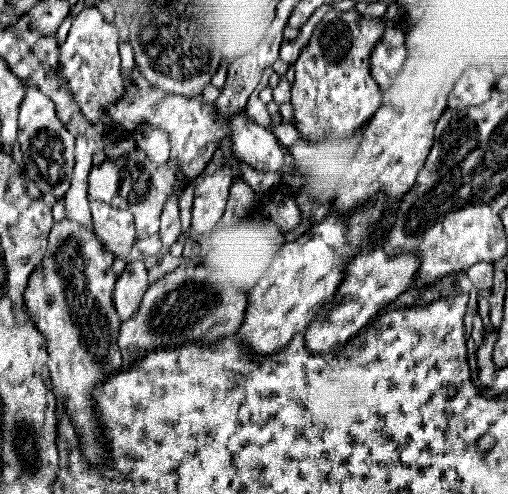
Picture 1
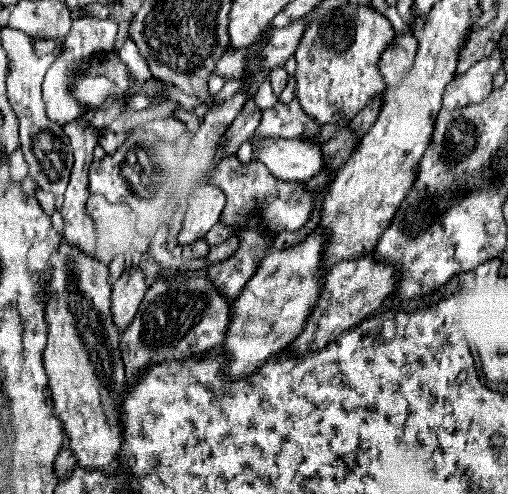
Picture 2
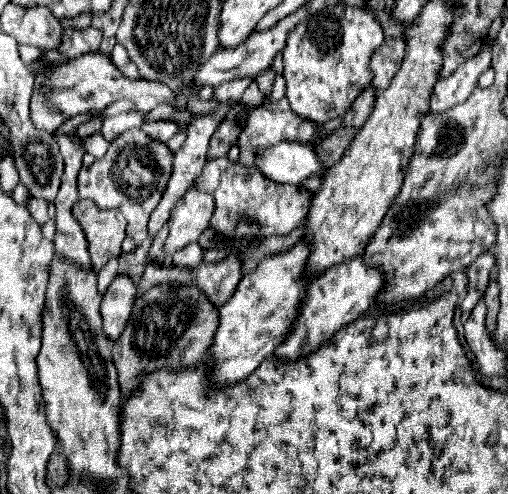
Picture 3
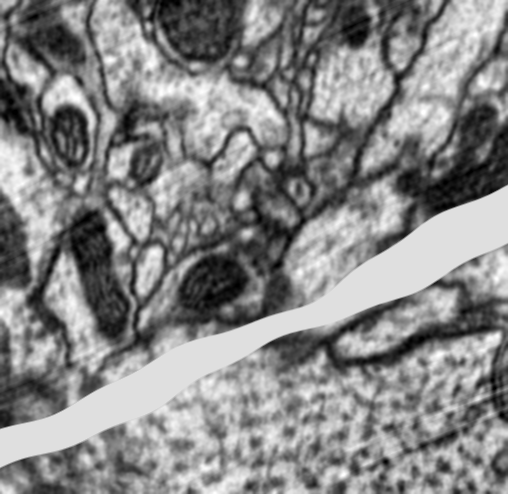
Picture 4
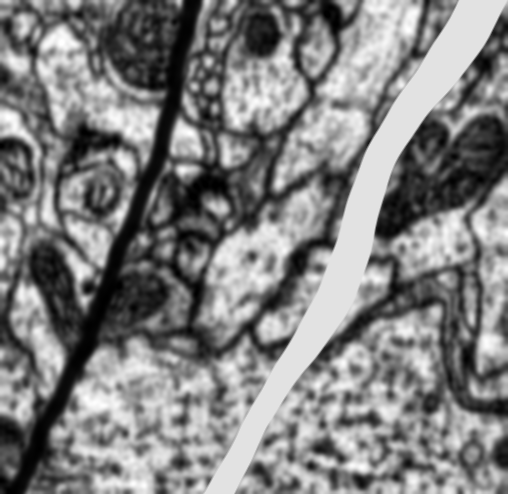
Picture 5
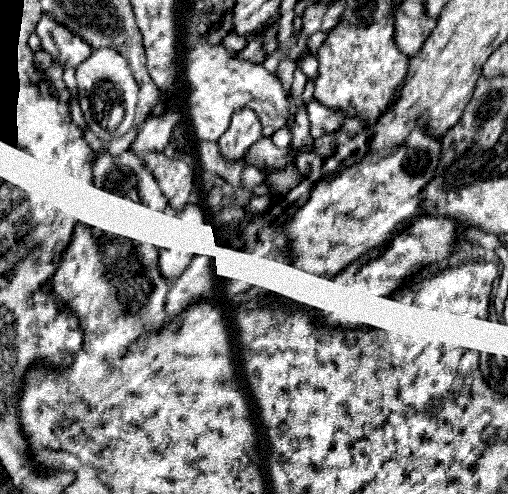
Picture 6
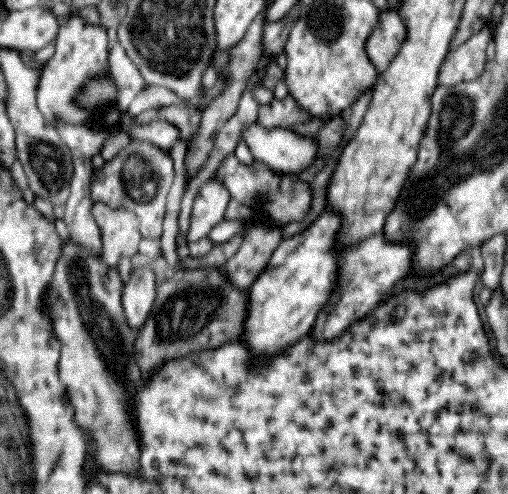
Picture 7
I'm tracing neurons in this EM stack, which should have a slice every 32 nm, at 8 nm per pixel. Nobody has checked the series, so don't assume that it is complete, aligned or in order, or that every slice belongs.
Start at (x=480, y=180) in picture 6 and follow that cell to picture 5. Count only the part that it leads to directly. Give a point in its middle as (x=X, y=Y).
(x=450, y=160)

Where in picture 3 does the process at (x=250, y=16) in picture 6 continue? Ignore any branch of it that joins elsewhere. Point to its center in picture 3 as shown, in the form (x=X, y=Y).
(x=241, y=14)

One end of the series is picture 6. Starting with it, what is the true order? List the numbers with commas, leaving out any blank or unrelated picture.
6, 4, 5, 1, 7, 2, 3

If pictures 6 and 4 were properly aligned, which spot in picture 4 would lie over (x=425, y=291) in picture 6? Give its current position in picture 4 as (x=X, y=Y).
(x=433, y=354)

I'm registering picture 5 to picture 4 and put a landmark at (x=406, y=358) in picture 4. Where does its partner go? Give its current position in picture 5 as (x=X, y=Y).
(x=354, y=346)

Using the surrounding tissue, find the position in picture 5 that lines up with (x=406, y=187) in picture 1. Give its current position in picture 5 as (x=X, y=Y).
(x=342, y=176)

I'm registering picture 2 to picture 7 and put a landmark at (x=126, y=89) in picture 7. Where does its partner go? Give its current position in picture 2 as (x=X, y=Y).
(x=133, y=85)

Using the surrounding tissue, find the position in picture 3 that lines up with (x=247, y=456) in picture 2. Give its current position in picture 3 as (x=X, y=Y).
(x=241, y=460)

